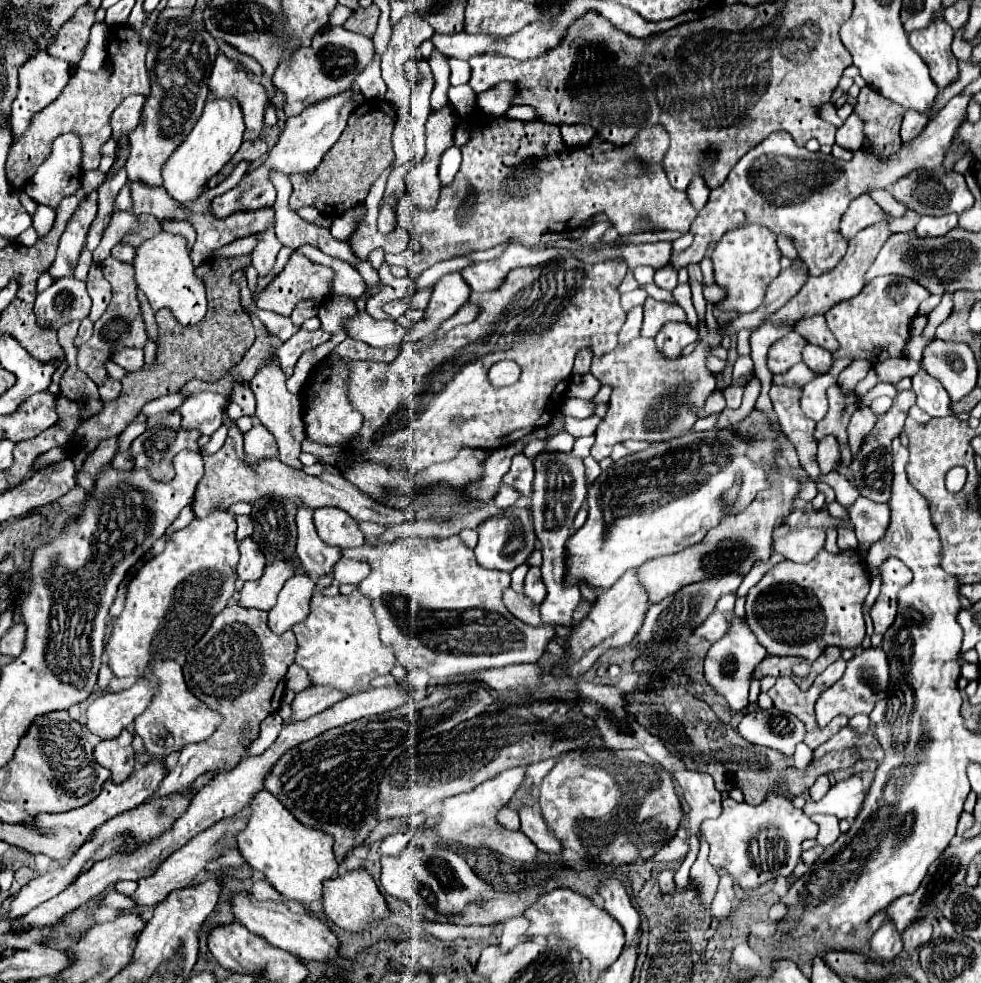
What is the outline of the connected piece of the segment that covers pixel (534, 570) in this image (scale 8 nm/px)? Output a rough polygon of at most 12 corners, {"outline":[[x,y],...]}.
{"outline":[[530,567],[524,583],[524,595],[542,603],[546,587],[540,567]]}

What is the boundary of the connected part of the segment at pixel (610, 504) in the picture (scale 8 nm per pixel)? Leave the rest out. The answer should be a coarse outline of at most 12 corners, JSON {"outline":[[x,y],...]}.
{"outline":[[730,429],[684,433],[612,463],[566,541],[566,585],[610,589],[698,543],[744,475]]}

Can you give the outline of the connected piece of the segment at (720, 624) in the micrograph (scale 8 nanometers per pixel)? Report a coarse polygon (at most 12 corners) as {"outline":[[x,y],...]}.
{"outline":[[714,611],[694,635],[714,643],[726,635],[726,615]]}

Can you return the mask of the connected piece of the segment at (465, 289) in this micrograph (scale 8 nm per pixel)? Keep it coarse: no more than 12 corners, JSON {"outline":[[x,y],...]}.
{"outline":[[462,275],[434,285],[424,319],[410,327],[414,341],[450,319],[470,299]]}

